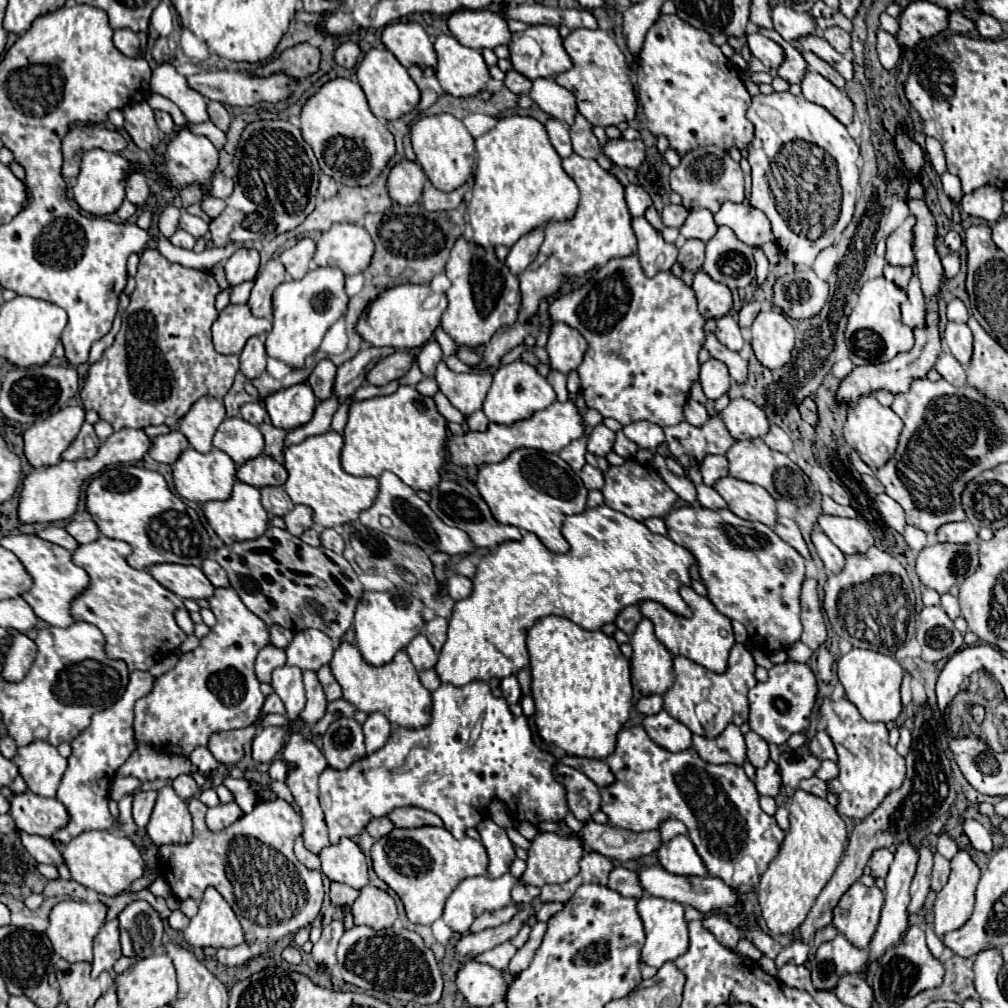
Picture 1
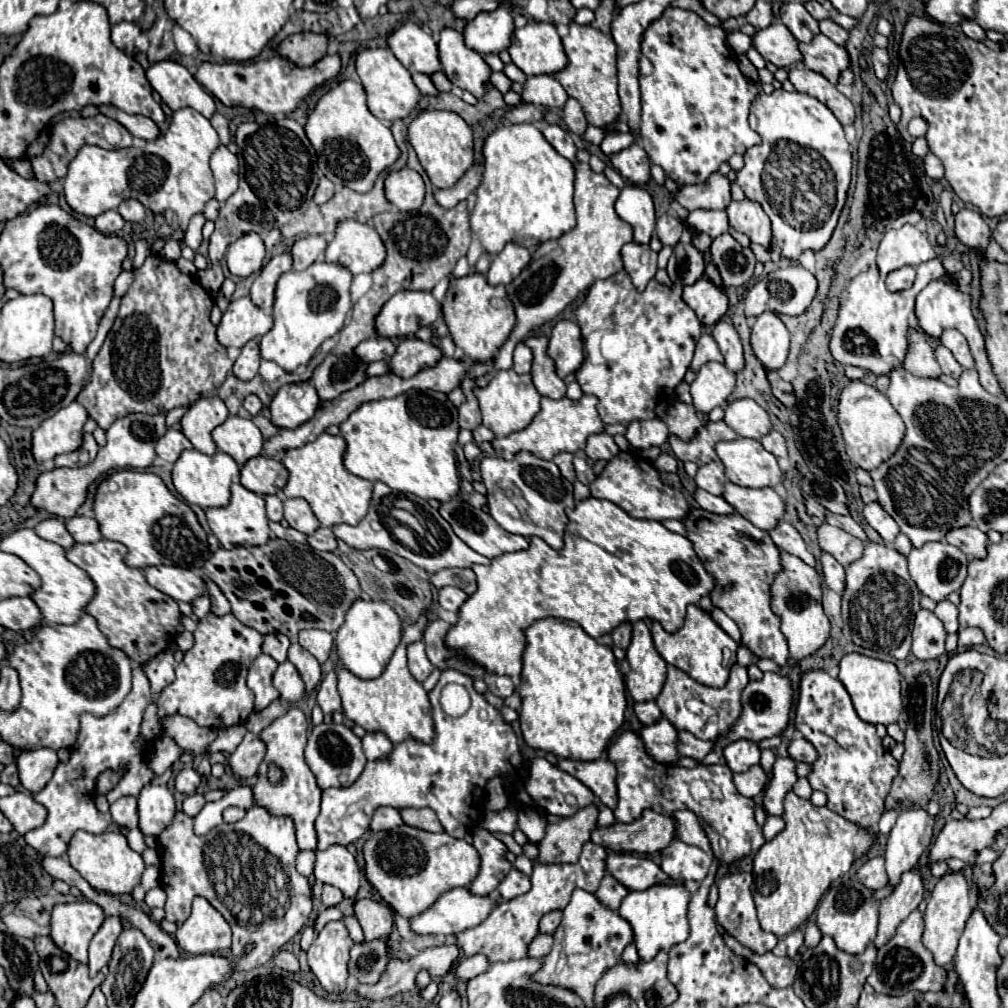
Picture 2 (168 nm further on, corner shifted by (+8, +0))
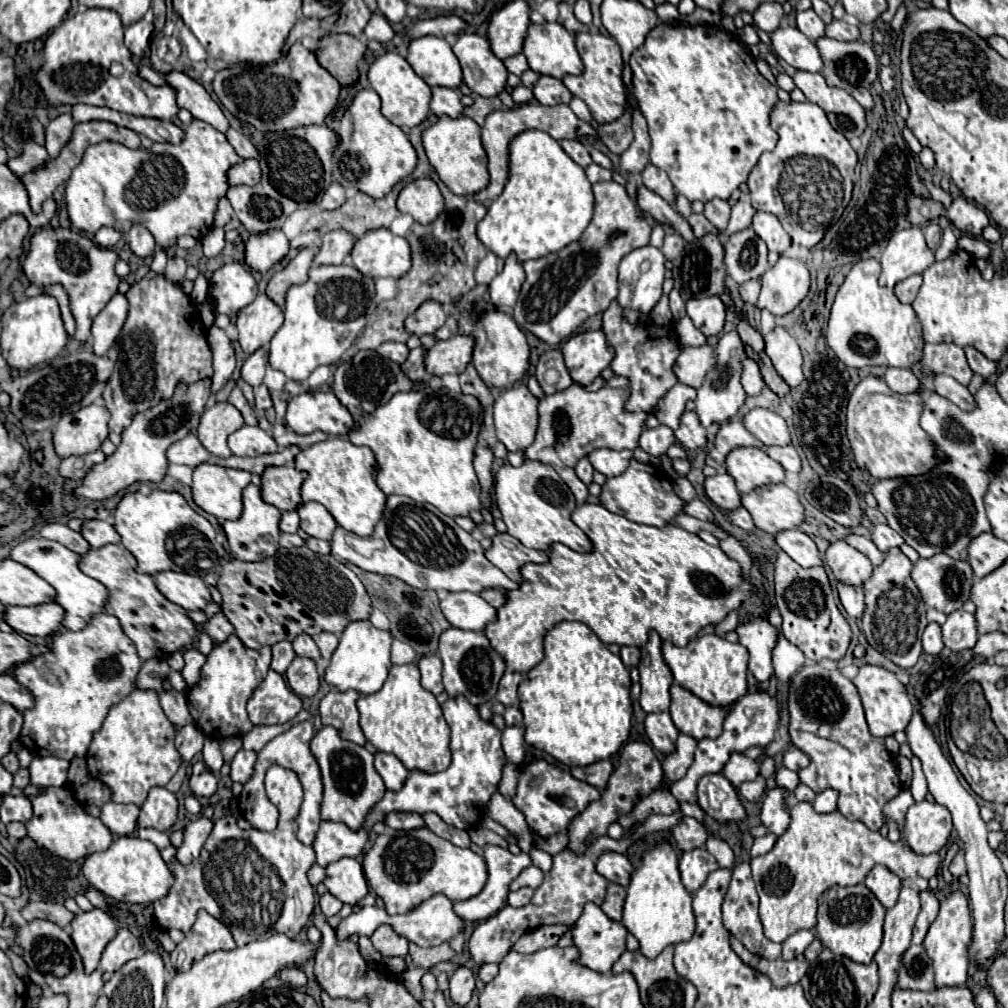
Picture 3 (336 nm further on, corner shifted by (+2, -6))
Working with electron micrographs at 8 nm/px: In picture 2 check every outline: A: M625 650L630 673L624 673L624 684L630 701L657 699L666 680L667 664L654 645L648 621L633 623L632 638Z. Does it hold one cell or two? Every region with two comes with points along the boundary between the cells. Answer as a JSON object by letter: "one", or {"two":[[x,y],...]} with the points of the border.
{"A":"one"}

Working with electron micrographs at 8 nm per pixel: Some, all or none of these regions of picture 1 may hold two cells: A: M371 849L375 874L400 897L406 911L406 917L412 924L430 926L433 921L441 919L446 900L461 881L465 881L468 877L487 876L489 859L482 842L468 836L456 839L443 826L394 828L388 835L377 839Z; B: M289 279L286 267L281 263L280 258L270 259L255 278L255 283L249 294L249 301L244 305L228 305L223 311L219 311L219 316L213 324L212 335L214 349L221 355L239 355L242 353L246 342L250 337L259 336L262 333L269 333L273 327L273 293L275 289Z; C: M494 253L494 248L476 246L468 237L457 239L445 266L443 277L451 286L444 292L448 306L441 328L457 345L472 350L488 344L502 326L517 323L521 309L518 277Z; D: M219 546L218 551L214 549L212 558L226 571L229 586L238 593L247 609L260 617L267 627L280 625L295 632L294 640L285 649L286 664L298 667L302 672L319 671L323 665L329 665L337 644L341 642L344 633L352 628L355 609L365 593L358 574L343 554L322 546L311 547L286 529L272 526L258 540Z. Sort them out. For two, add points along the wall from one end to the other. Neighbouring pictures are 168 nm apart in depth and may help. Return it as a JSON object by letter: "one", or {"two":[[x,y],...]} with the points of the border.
{"A":"one","B":{"two":[[247,303],[255,316],[267,318],[271,321]]},"C":"one","D":{"two":[[295,632],[304,628],[317,628],[325,632],[336,644]]}}

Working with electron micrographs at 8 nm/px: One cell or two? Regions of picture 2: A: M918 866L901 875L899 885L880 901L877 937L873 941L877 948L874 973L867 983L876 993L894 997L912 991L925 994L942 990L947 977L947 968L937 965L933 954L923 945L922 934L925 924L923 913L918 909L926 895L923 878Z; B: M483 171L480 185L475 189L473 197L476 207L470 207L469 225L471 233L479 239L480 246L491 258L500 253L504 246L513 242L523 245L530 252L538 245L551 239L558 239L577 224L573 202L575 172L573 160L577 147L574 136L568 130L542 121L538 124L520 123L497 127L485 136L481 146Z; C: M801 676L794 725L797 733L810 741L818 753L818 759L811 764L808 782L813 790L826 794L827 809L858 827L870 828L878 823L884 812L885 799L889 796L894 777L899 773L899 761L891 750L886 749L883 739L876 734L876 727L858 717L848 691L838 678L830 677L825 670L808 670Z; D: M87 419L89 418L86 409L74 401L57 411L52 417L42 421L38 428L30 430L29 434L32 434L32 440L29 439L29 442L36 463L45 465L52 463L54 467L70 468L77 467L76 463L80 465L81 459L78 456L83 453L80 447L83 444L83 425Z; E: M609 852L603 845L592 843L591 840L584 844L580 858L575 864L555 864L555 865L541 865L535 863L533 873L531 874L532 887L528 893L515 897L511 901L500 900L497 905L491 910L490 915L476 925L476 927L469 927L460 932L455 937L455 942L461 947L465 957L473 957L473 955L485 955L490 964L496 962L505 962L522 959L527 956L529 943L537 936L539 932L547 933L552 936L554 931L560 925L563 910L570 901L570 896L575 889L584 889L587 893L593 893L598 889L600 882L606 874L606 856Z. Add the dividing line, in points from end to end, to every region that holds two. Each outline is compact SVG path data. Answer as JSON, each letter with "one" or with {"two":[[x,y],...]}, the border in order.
{"A":{"two":[[917,908],[895,929],[892,936],[882,946],[877,948]]},"B":{"two":[[538,124],[538,129],[545,140],[558,153],[572,160]]},"C":"one","D":{"two":[[80,450],[63,452],[52,462]]},"E":{"two":[[562,910],[560,908],[553,908],[548,911],[538,922],[539,931]]}}

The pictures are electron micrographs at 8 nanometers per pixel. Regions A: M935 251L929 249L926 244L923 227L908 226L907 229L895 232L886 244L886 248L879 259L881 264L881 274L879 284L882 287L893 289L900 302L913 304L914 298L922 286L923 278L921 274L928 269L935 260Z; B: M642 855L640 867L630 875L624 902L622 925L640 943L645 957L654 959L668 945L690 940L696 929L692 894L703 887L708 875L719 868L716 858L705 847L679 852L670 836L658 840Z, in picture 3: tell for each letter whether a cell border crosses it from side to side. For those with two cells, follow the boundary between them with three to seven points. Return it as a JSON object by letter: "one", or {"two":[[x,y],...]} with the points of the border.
{"A":{"two":[[920,274],[907,276],[892,288]]},"B":{"two":[[680,853],[678,856],[678,869],[681,882],[691,894]]}}

